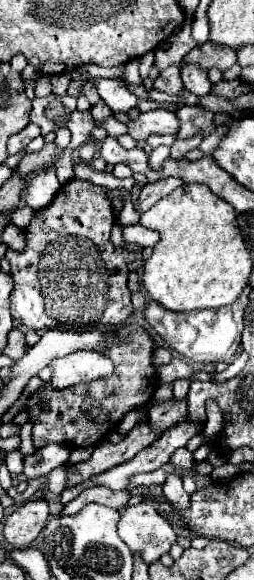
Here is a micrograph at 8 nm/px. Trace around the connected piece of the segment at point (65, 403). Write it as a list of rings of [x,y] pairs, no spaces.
[[[127,324],[115,332],[127,340],[121,346],[105,352],[115,364],[113,376],[93,380],[89,384],[77,384],[65,390],[41,390],[27,400],[35,448],[43,448],[49,442],[67,444],[69,448],[89,448],[107,438],[127,412],[143,408],[147,402],[151,402],[159,382],[153,366],[151,336],[139,324]]]

